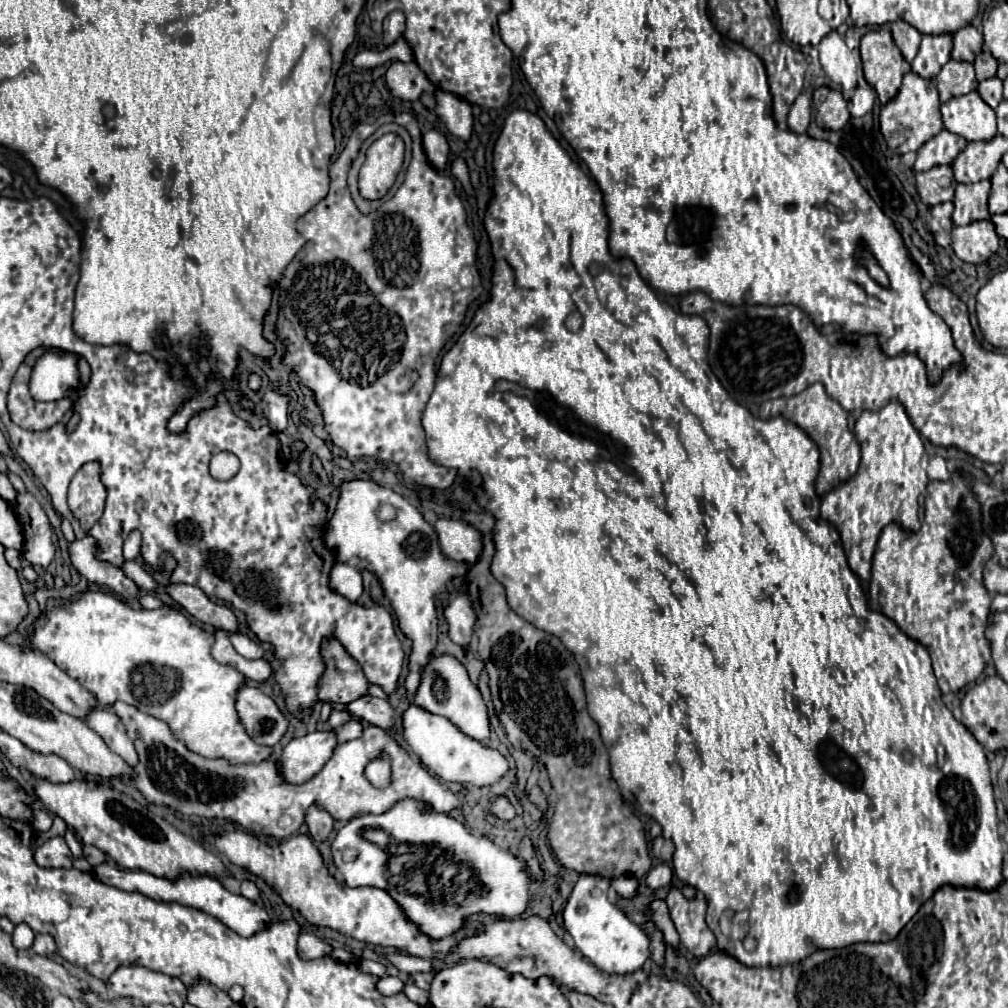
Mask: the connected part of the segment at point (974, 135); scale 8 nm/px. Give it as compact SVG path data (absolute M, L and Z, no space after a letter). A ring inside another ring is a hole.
M977 91L955 97L941 105L945 129L967 141L989 141L997 135L995 111L979 97Z

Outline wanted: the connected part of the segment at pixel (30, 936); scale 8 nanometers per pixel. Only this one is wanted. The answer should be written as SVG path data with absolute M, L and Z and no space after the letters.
M25 923L15 925L15 931L13 931L13 945L15 945L17 949L29 949L31 943L33 943L33 939L35 939L35 933L31 931L29 925L25 925Z

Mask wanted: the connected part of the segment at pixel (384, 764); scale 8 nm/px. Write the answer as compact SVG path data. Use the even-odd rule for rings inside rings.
M379 755L375 761L371 761L365 769L367 779L375 785L375 787L387 787L391 781L391 767L385 755Z

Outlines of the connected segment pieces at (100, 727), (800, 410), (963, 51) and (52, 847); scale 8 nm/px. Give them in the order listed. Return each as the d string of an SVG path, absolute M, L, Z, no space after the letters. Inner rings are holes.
M85 591L77 601L49 599L45 613L33 625L33 649L49 655L67 675L95 693L97 707L89 713L87 725L99 733L107 747L131 767L137 763L135 747L119 717L107 709L107 705L115 701L125 701L143 713L163 719L169 723L179 741L203 757L225 757L231 763L259 763L271 755L271 747L255 743L247 731L243 731L243 723L235 711L235 695L245 685L245 675L231 665L217 663L211 657L213 641L213 633L191 623L177 607L173 609L163 605L155 611L131 609L109 591Z
M815 383L793 397L773 399L773 401L767 401L761 405L761 411L759 411L761 419L775 417L775 415L783 415L785 419L799 425L819 447L821 459L819 459L819 475L815 479L815 493L819 497L823 497L835 485L845 483L847 479L851 479L855 475L855 471L859 467L859 457L861 457L859 443L847 427L847 413L843 411L843 407L837 401L833 401L825 393L825 387L821 383Z
M967 25L963 29L959 29L953 35L953 51L951 57L955 61L969 61L973 63L975 55L981 51L983 47L983 35L979 29L975 29L973 25Z
M51 837L43 845L39 845L35 849L35 861L41 867L63 867L63 869L73 867L73 855L63 837Z

